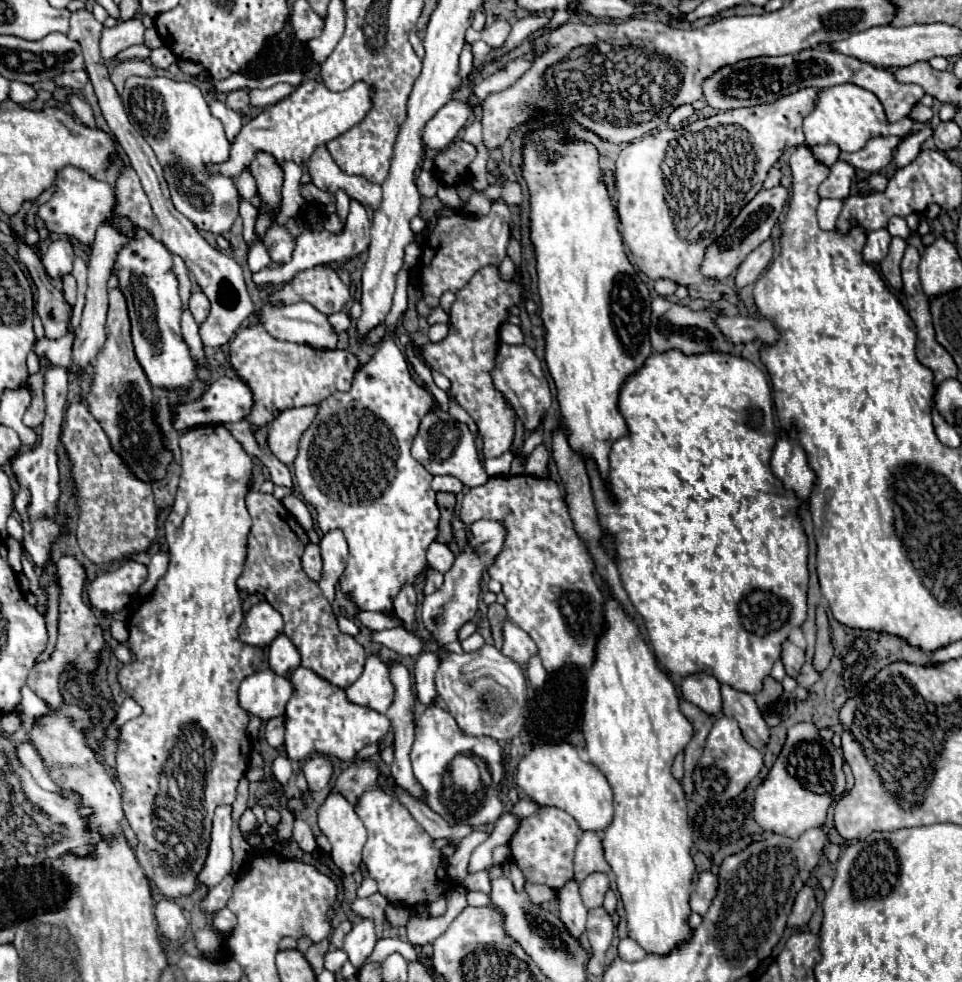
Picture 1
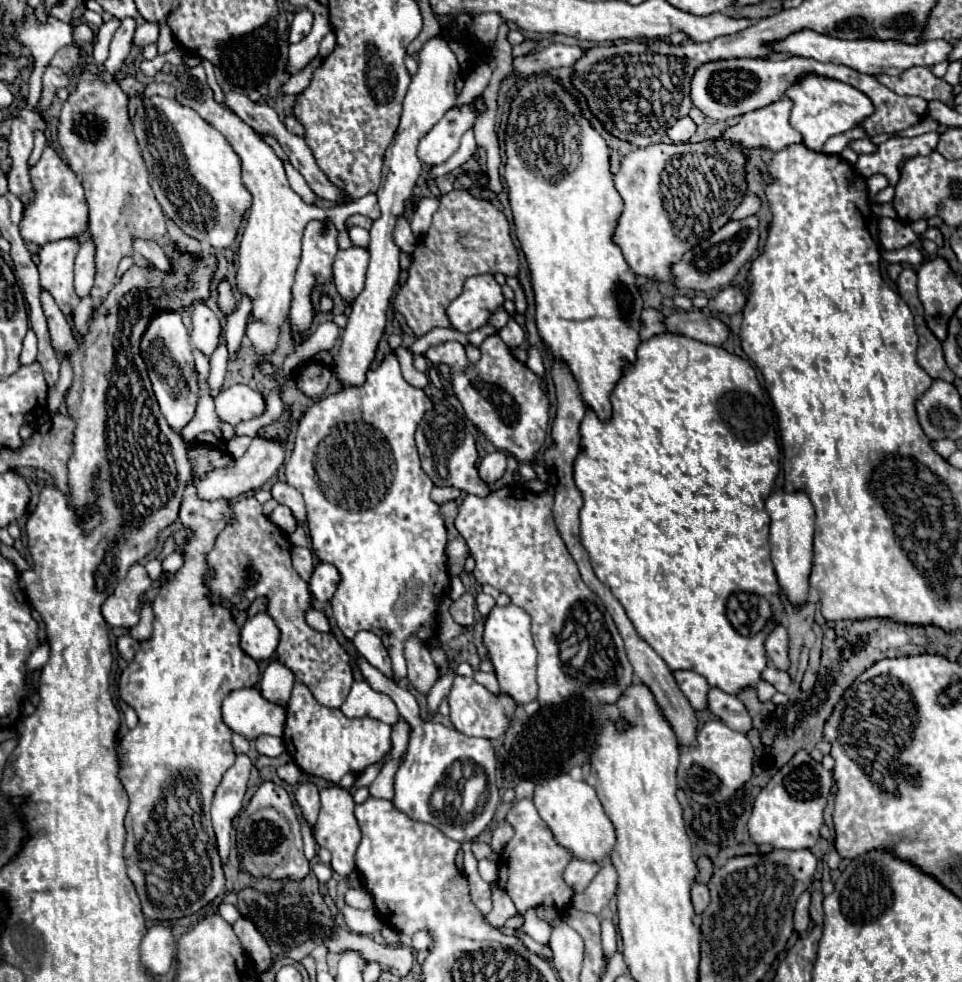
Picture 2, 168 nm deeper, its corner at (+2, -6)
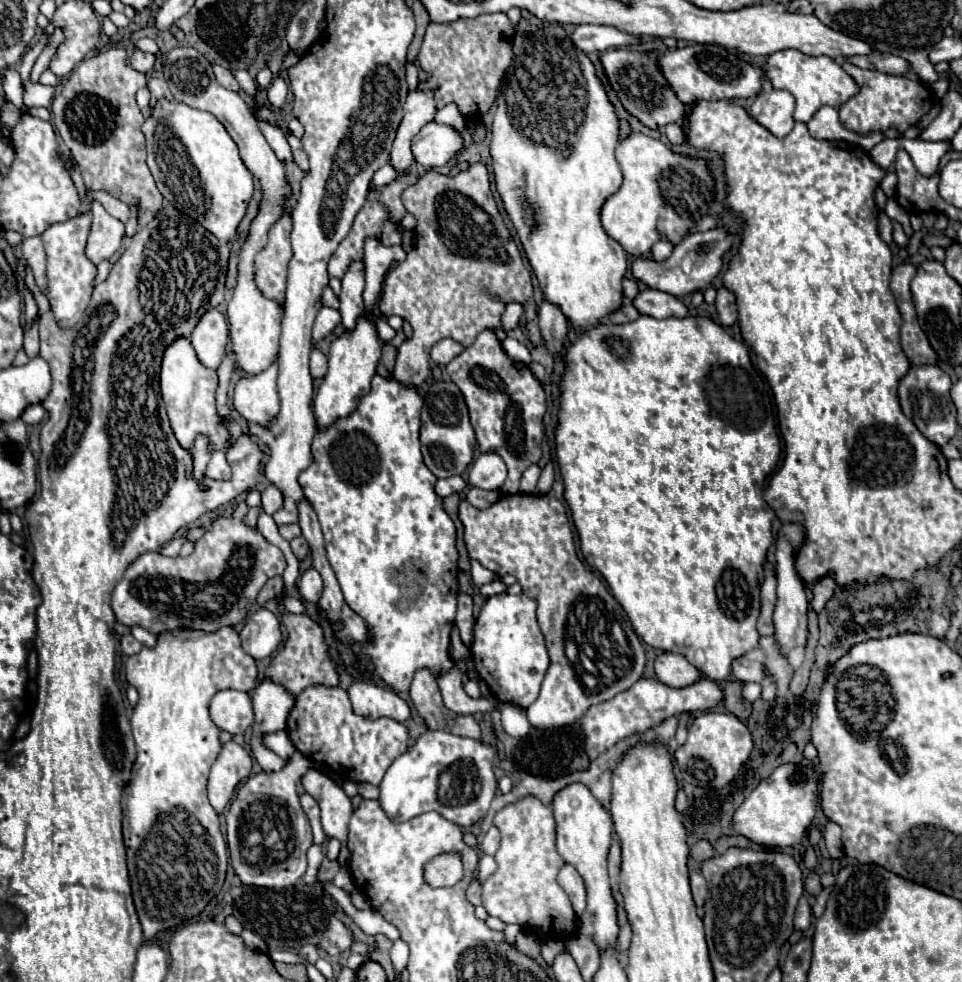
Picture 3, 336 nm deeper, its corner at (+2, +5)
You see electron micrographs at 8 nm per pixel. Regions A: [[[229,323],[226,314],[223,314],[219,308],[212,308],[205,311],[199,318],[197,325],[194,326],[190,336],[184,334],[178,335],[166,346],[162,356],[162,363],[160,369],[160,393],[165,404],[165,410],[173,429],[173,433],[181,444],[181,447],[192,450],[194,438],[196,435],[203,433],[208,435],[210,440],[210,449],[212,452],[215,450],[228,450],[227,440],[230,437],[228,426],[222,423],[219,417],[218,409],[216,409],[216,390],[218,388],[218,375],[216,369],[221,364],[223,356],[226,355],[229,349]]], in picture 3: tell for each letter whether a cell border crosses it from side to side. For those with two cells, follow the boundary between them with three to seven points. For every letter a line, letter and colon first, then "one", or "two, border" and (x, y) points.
A: two, border (190, 336), (190, 343), (196, 356), (207, 367), (215, 370)

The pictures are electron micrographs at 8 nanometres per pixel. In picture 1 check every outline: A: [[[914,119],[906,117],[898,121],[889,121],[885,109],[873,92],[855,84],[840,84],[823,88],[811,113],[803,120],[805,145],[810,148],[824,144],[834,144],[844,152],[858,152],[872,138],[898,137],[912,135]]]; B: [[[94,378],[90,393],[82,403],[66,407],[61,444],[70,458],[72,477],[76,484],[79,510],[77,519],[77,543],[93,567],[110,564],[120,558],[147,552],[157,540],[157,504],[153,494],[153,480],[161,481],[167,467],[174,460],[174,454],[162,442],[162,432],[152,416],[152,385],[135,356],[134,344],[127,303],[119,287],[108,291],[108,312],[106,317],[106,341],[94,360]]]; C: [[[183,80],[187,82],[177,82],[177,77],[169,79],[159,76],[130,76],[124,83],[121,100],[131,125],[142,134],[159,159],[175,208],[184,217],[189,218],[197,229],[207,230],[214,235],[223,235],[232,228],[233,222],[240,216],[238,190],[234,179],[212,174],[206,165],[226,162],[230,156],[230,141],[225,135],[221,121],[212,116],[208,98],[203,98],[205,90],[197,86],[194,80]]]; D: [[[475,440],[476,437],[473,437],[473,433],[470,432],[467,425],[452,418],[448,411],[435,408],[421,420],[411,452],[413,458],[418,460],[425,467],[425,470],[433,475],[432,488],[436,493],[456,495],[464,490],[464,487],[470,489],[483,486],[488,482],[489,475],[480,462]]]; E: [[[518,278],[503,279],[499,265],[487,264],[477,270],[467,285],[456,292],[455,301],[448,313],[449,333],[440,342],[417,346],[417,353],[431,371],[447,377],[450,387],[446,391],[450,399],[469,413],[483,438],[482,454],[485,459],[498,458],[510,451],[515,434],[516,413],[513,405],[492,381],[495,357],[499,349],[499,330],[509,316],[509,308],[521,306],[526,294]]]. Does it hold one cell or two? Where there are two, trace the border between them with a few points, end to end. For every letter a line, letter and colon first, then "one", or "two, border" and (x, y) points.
A: one
B: two, border (83, 401), (88, 411), (106, 434), (112, 449), (137, 477), (150, 483)
C: one
D: two, border (433, 475), (452, 475), (464, 486)
E: one

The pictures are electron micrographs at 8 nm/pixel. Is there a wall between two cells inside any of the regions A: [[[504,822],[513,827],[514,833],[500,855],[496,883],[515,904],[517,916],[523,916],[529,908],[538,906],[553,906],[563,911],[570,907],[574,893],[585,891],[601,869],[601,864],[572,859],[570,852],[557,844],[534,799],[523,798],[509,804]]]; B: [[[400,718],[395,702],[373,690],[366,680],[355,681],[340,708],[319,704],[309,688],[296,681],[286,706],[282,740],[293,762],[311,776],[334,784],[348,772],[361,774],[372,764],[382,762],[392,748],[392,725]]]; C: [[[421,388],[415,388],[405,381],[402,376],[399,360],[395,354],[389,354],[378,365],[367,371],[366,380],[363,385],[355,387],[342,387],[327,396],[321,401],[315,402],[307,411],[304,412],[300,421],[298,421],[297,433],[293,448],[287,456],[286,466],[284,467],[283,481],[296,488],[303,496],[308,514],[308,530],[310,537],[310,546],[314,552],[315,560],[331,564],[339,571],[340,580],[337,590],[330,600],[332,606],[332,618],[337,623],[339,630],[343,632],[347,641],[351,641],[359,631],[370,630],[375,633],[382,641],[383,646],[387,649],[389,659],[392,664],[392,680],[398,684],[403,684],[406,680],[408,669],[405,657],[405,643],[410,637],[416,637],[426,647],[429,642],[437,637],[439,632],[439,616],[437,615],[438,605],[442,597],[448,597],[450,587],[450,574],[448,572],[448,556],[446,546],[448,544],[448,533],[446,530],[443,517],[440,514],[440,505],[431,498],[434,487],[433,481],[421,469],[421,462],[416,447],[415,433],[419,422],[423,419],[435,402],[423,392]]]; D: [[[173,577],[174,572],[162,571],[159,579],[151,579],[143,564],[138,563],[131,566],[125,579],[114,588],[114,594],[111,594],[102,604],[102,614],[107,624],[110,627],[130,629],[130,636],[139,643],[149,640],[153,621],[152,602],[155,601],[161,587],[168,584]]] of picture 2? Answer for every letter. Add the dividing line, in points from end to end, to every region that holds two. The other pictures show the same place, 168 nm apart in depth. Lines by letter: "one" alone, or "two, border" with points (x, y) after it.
A: two, border (572, 859), (564, 868), (562, 879), (572, 889), (573, 893)
B: two, border (339, 709), (348, 717), (372, 717), (391, 725)
C: one
D: two, border (151, 603), (148, 602), (142, 606), (139, 619), (131, 629)

